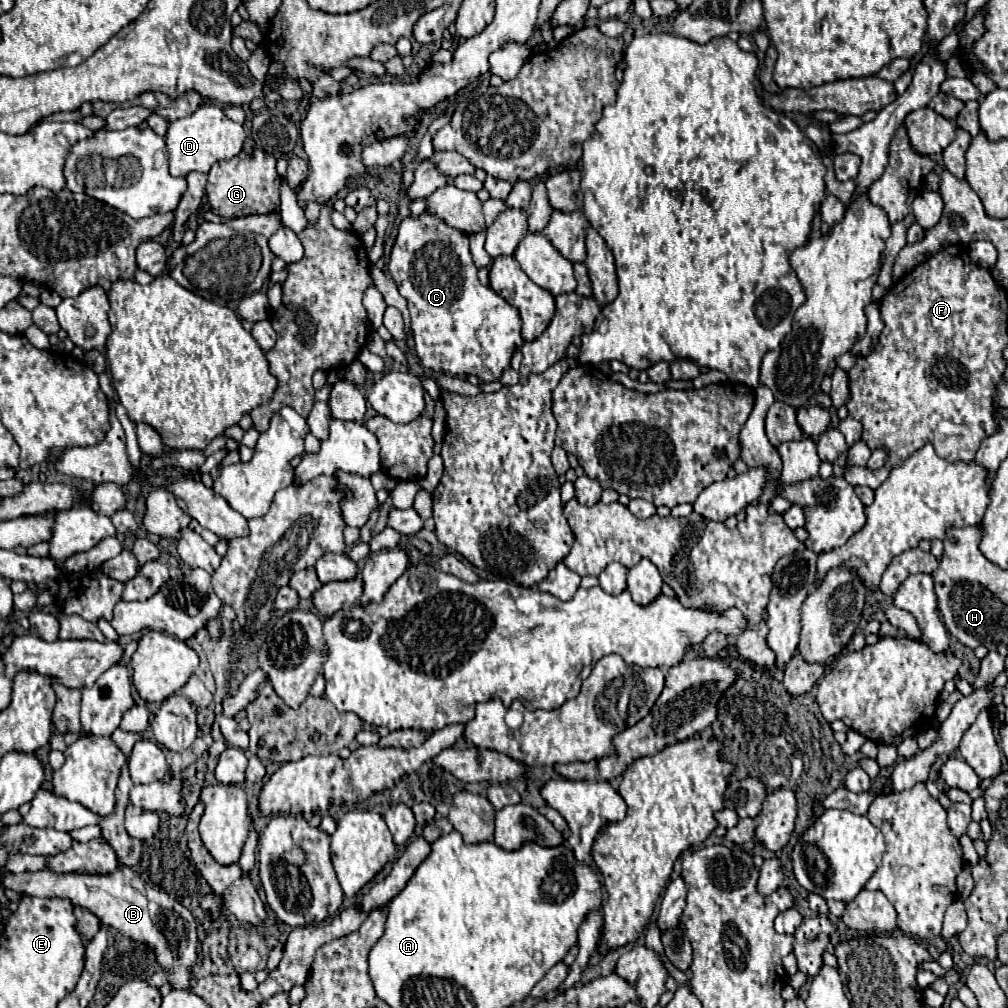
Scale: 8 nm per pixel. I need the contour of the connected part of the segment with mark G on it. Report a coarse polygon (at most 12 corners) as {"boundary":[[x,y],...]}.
{"boundary":[[263,150],[211,166],[211,212],[223,218],[279,206],[281,176]]}

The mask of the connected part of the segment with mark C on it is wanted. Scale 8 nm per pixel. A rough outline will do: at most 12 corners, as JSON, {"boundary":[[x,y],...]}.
{"boundary":[[399,224],[389,272],[425,368],[499,380],[517,308],[465,232]]}

